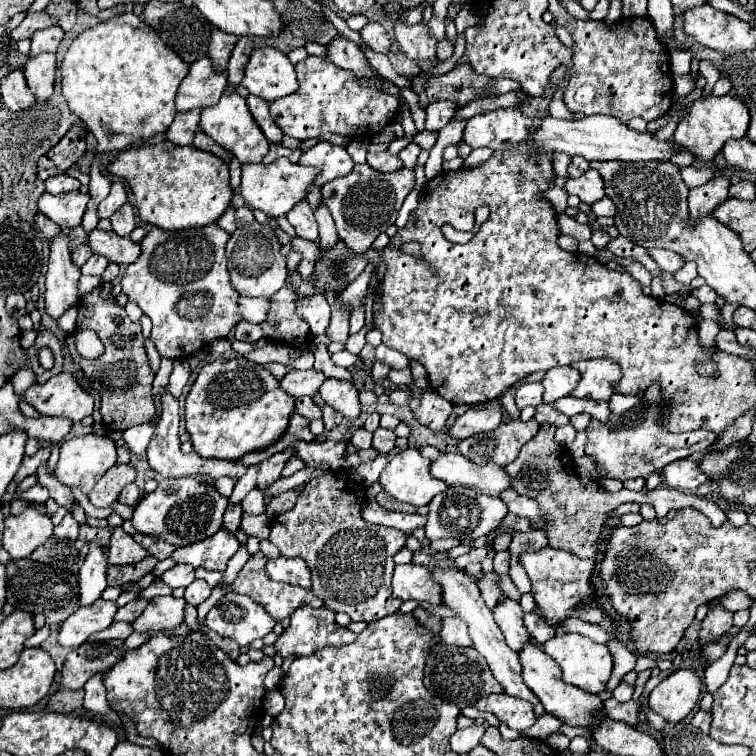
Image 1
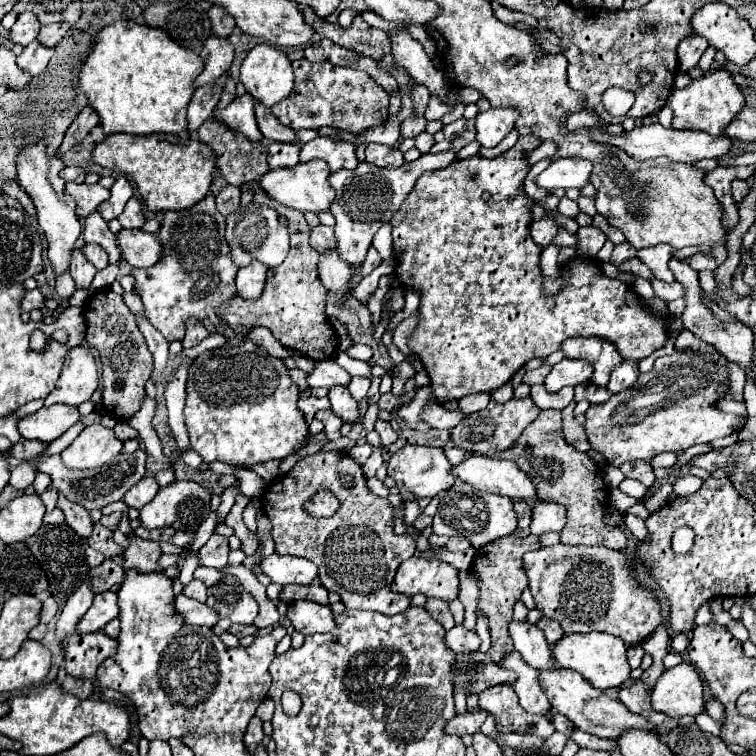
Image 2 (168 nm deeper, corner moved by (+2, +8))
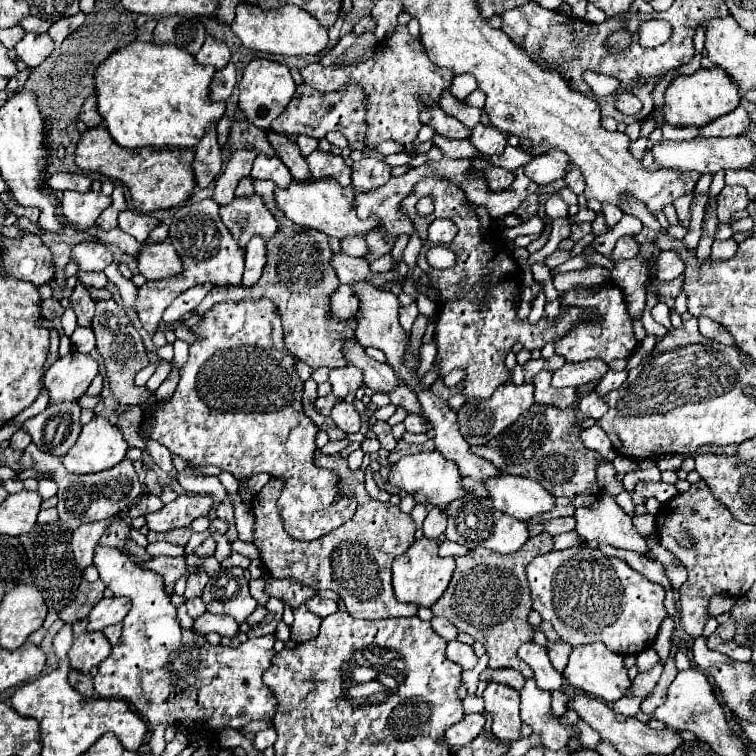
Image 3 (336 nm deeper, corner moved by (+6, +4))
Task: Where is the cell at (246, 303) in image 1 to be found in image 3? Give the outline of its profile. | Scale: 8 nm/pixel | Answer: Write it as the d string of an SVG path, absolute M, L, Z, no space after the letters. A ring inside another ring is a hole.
M252 239L246 247L246 267L240 287L252 287L258 283L262 269L266 265L266 247L262 239Z

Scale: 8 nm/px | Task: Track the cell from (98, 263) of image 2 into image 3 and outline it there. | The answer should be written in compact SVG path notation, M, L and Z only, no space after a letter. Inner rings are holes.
M84 241L72 247L72 261L80 271L104 271L112 263L112 253L98 241Z

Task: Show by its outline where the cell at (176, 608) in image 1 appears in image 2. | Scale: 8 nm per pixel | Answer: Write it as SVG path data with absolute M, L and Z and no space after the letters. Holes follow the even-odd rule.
M178 595L174 603L176 603L176 611L182 613L186 617L186 621L192 625L214 627L220 621L220 615L216 615L216 609L210 609L206 603L188 599L184 595Z

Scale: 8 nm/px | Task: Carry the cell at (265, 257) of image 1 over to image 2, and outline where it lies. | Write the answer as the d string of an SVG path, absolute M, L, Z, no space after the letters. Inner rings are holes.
M242 205L236 213L226 217L226 239L232 249L232 259L238 267L246 267L252 259L262 261L266 267L276 267L286 259L288 253L288 227L280 223L274 209L266 205Z

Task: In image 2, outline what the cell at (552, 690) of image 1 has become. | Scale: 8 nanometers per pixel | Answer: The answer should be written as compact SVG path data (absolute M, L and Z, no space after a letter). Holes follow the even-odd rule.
M550 669L540 673L540 681L544 687L544 693L548 701L552 703L552 709L558 713L566 715L580 731L586 731L590 735L596 735L600 739L610 739L618 741L618 737L630 729L644 729L644 731L654 731L656 727L652 721L644 719L642 715L636 715L628 711L618 699L612 699L608 693L594 689L580 673L570 671L570 669Z

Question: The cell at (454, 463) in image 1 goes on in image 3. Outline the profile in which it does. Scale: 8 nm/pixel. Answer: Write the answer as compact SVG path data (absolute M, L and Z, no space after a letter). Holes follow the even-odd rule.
M500 473L496 477L486 477L482 483L494 507L518 521L528 521L554 507L554 497L534 479Z

